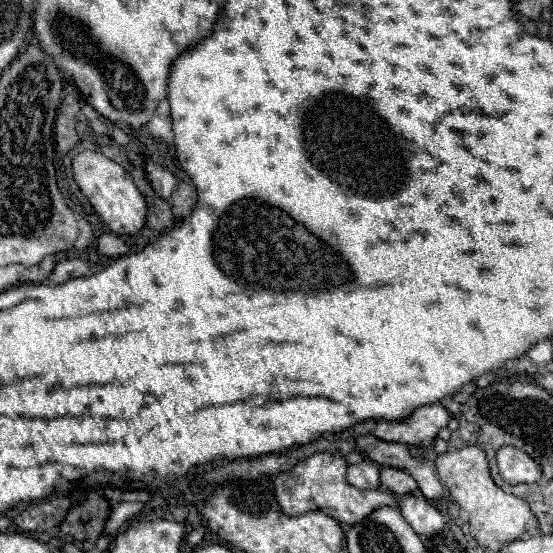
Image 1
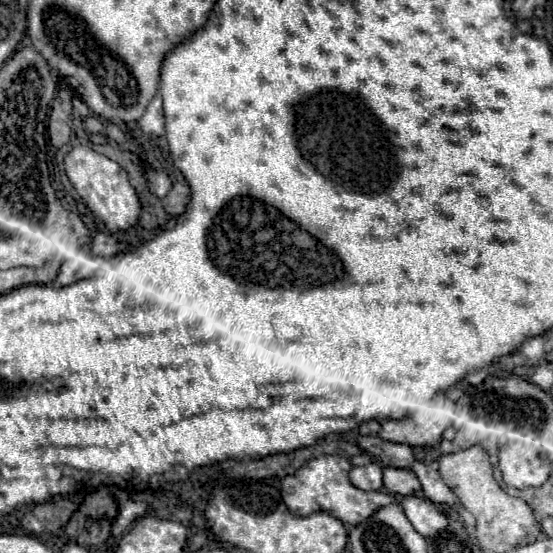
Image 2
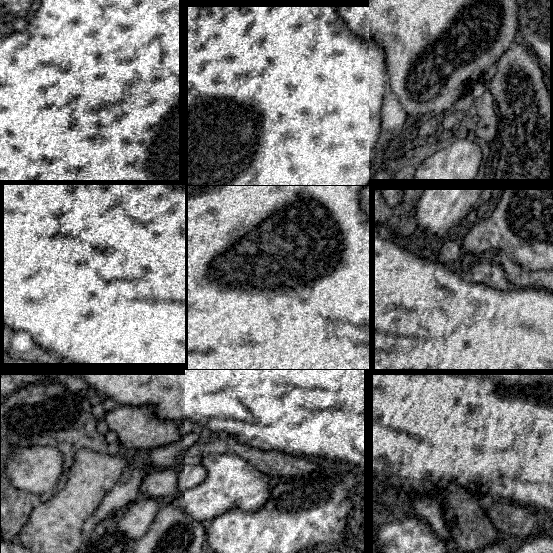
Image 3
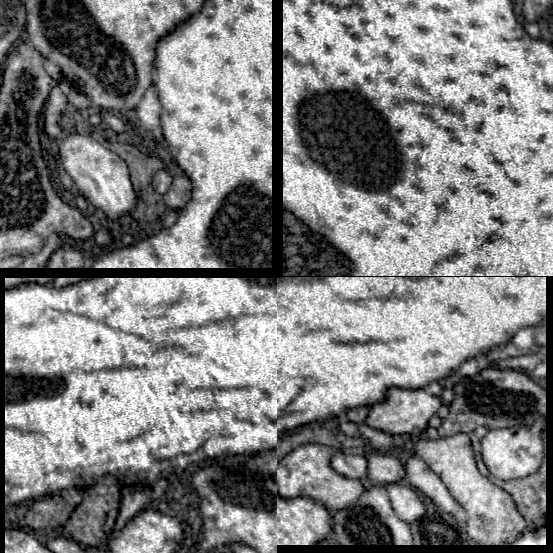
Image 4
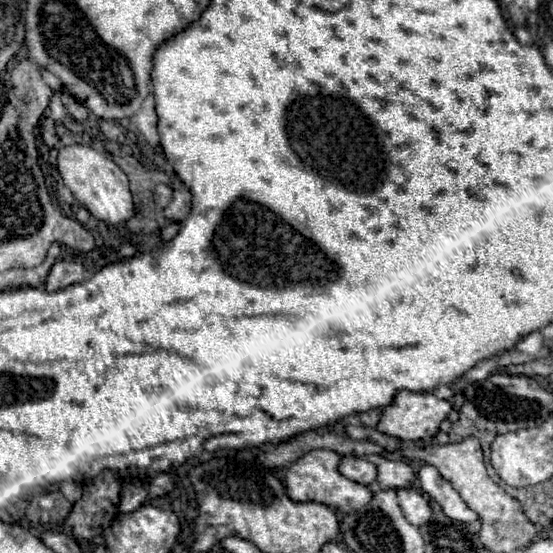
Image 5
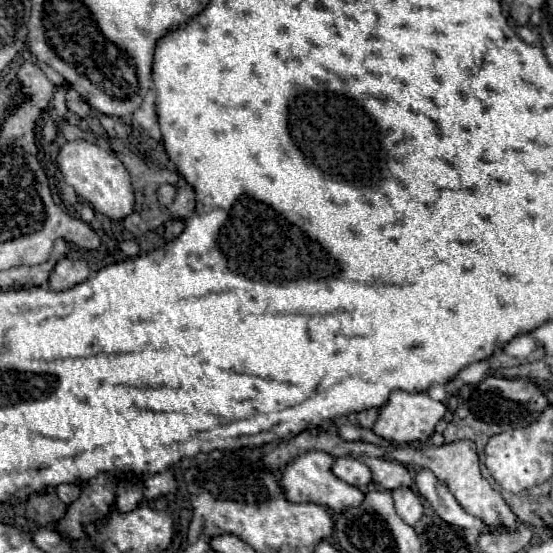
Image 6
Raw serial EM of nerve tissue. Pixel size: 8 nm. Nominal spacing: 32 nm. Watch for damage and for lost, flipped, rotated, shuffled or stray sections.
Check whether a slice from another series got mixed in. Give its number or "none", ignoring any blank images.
none

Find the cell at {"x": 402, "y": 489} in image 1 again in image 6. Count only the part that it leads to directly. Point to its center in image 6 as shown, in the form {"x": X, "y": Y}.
{"x": 388, "y": 476}

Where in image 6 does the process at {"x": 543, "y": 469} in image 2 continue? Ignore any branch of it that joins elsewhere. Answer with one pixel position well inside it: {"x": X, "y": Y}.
{"x": 524, "y": 459}

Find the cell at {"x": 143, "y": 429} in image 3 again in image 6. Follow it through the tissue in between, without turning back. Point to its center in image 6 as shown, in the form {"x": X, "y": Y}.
{"x": 409, "y": 416}

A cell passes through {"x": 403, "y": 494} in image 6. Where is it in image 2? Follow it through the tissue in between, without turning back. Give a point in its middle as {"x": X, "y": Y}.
{"x": 422, "y": 516}

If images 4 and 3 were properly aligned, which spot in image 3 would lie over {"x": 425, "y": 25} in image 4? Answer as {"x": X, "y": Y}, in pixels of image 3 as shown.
{"x": 127, "y": 21}

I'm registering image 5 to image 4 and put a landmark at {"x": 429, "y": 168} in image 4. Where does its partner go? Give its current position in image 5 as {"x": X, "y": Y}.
{"x": 419, "y": 171}

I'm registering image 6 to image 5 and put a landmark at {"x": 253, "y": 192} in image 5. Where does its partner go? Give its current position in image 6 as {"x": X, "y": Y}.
{"x": 257, "y": 190}

